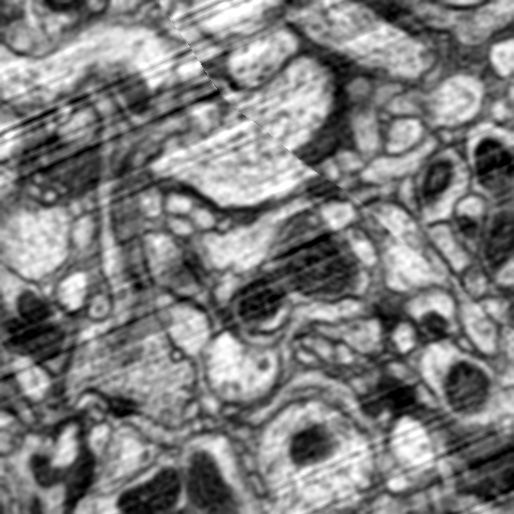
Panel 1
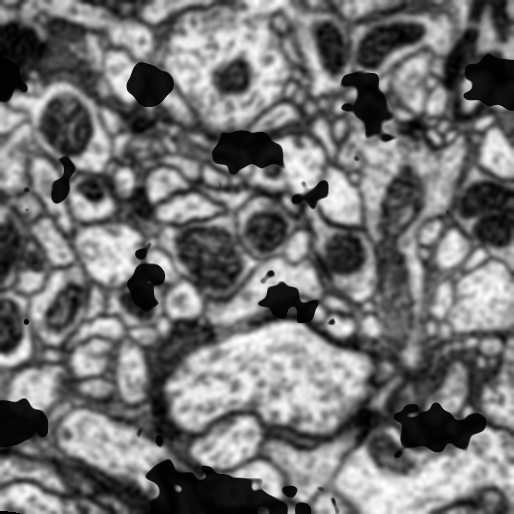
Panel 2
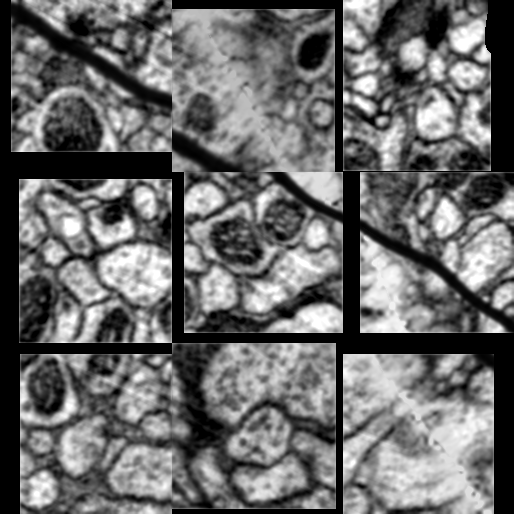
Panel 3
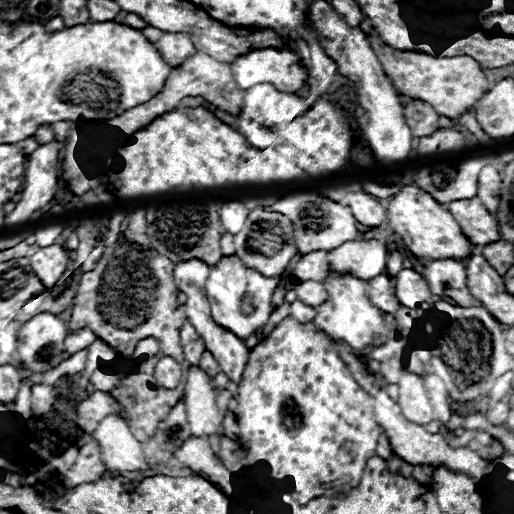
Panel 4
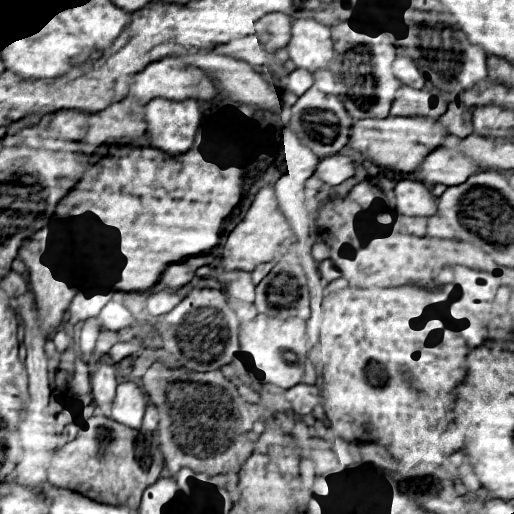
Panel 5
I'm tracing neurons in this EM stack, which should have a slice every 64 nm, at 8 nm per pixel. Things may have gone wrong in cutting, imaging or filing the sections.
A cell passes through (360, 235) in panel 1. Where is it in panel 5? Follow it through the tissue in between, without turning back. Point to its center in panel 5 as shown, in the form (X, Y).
(336, 170)

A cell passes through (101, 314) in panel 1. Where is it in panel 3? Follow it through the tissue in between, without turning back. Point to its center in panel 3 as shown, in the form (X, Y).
(426, 201)

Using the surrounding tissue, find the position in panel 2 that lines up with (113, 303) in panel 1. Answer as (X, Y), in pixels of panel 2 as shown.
(415, 233)

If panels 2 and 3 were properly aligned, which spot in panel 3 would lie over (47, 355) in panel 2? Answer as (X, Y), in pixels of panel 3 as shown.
(95, 402)

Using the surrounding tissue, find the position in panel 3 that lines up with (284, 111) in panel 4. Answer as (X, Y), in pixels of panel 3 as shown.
(246, 438)

